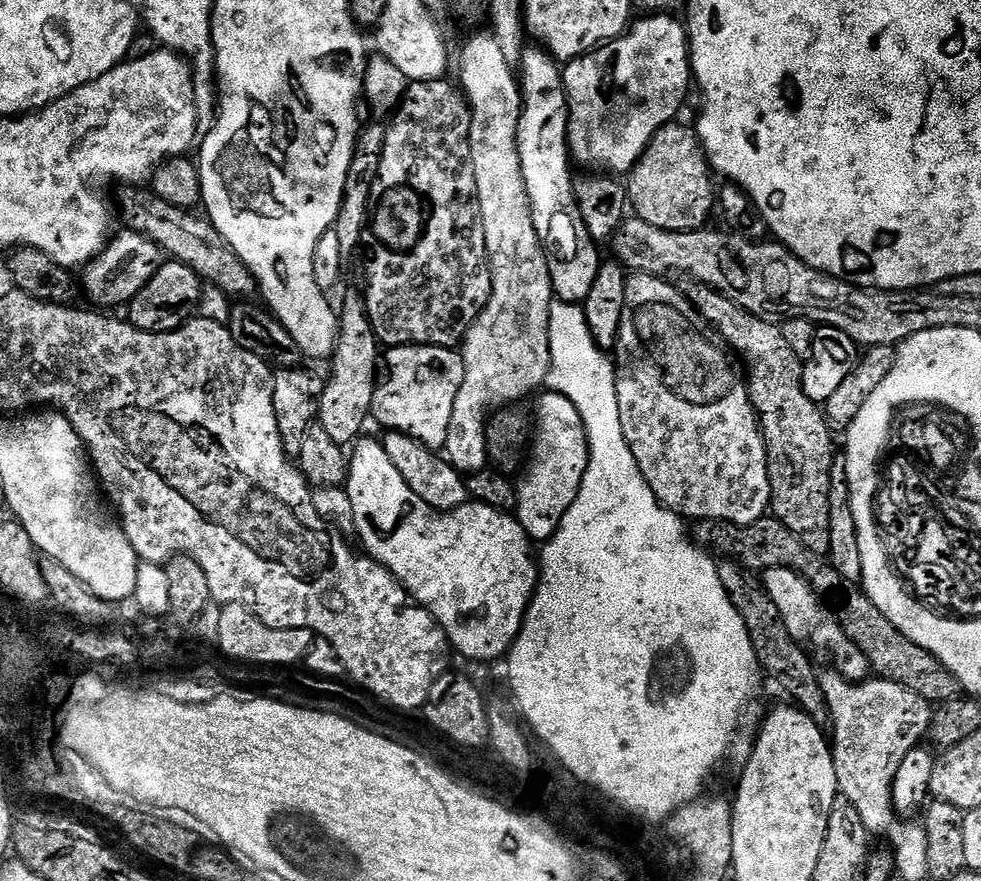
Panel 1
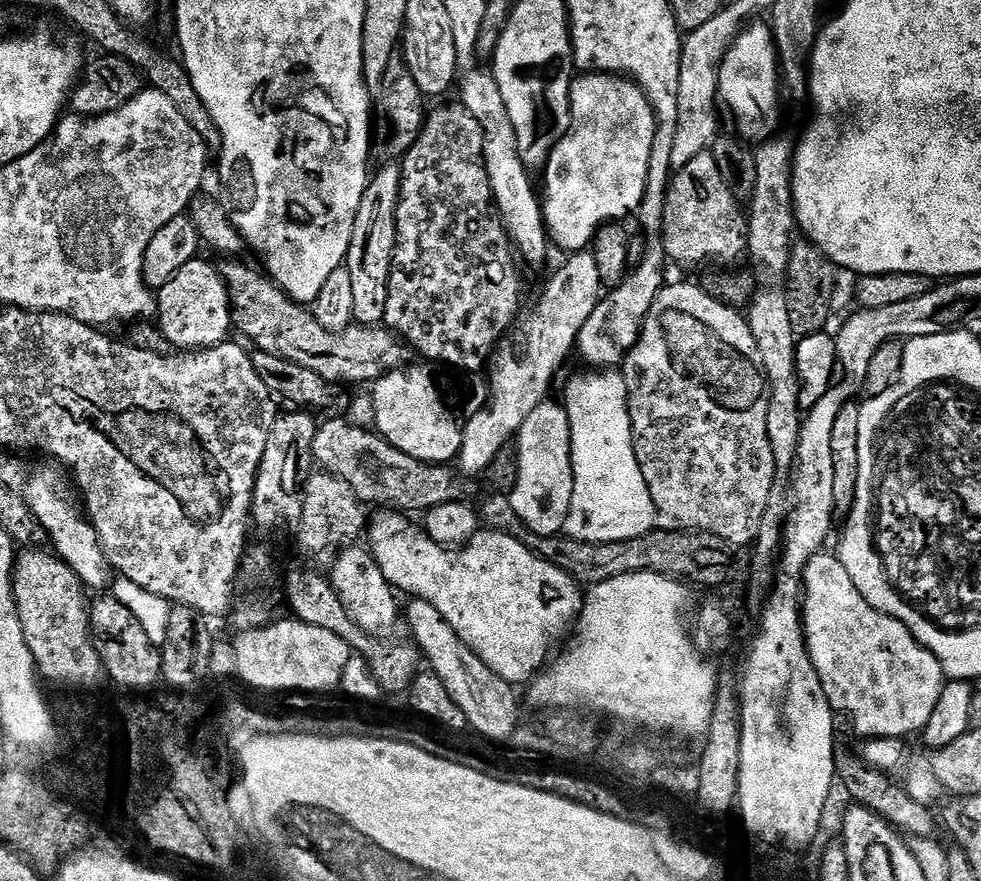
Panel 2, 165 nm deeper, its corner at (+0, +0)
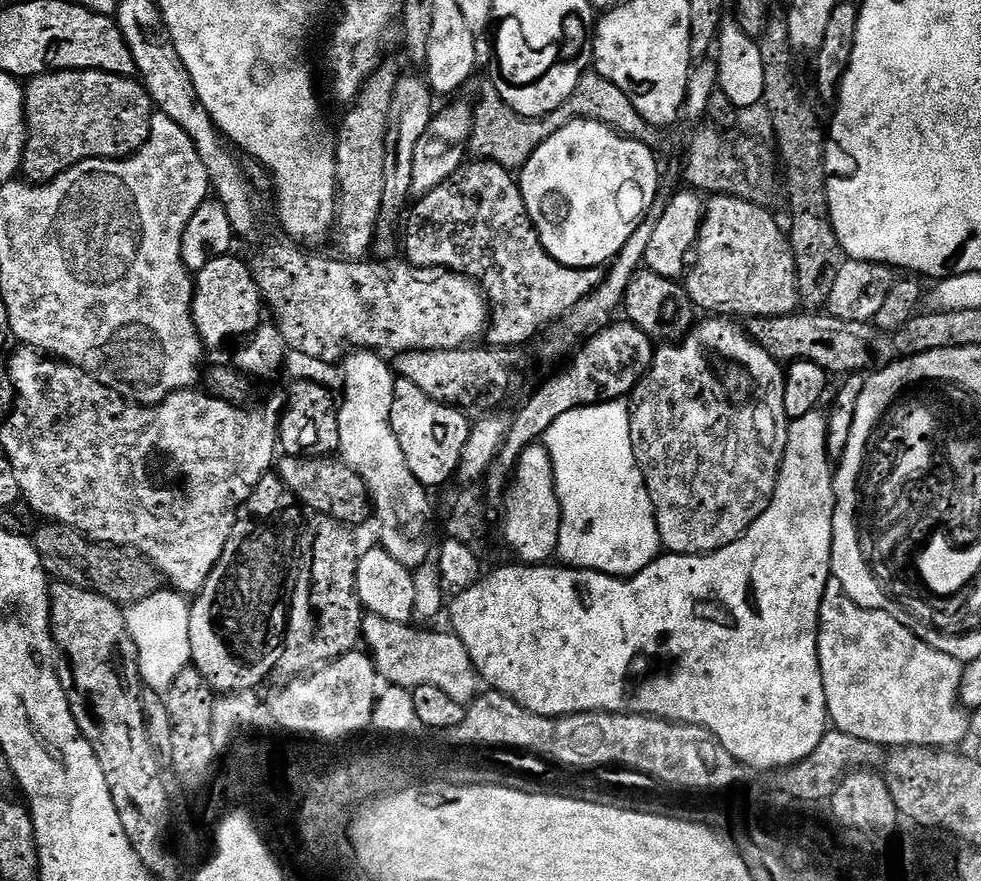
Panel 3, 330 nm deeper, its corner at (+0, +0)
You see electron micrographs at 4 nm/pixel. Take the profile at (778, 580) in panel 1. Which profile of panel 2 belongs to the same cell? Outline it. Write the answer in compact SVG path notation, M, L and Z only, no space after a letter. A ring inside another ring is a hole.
M828 550L816 552L815 555L809 558L808 564L804 567L802 577L802 623L804 625L804 641L808 647L814 670L822 682L822 690L826 694L828 704L832 707L833 713L840 715L841 712L842 715L849 716L852 719L852 724L856 727L856 732L860 735L860 738L900 740L905 738L904 736L914 735L915 732L916 735L923 733L926 722L930 722L930 714L934 714L934 706L938 706L938 698L942 694L946 683L946 677L938 658L934 654L930 654L930 650L922 647L910 634L910 630L906 630L906 626L902 622L874 610L874 606L870 606L870 602L866 602L866 598L862 598L862 594L858 594L858 586L854 586L850 574L846 574L846 566L842 566L839 555L832 553L831 556Z

